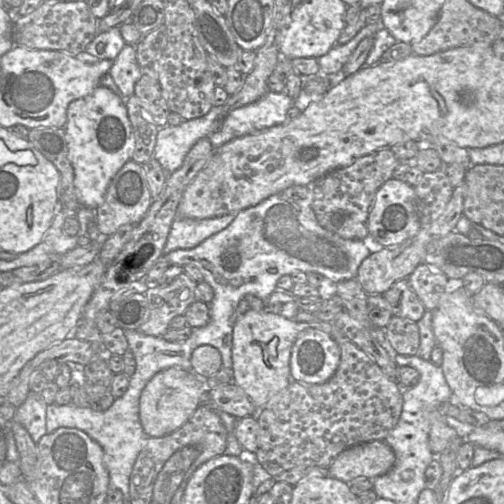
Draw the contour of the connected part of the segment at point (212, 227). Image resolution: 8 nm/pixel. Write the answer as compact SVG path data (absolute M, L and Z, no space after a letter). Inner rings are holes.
M239 211L205 219L176 217L172 223L163 255L175 249L191 249L215 233L225 229Z

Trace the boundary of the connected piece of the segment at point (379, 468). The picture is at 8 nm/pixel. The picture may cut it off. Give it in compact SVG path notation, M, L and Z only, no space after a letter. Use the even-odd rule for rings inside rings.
M373 440L342 451L328 467L332 478L349 483L386 474L395 464L395 454L384 440Z

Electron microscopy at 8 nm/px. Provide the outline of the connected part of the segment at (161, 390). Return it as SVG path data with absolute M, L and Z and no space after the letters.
M178 367L167 368L165 370L158 372L157 374L155 374L151 378L151 380L147 383L147 385L143 389L141 396L140 396L139 417L140 417L140 421L141 421L141 424L142 424L142 427L144 429L145 433L149 437L152 437L152 438L153 437L163 437L163 436L173 433L174 431L176 431L177 429L182 427L188 421L188 419L192 416L192 414L195 412L195 410L202 404L203 396L205 394L207 394L207 390L208 389L206 388L206 384L203 383L200 379L198 379L195 374L193 374L189 371L186 371L184 369L178 368Z

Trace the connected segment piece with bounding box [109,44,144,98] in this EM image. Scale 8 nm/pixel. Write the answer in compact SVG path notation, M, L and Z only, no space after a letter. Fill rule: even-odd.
M126 44L119 52L109 70L114 83L124 98L134 95L134 88L142 75L136 57L135 45Z

